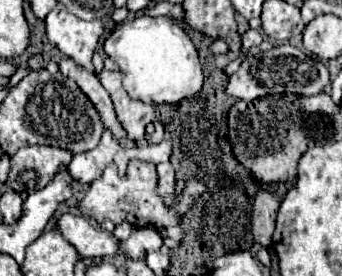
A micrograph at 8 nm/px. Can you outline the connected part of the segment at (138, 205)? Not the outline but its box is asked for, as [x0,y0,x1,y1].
[78,162,206,238]

